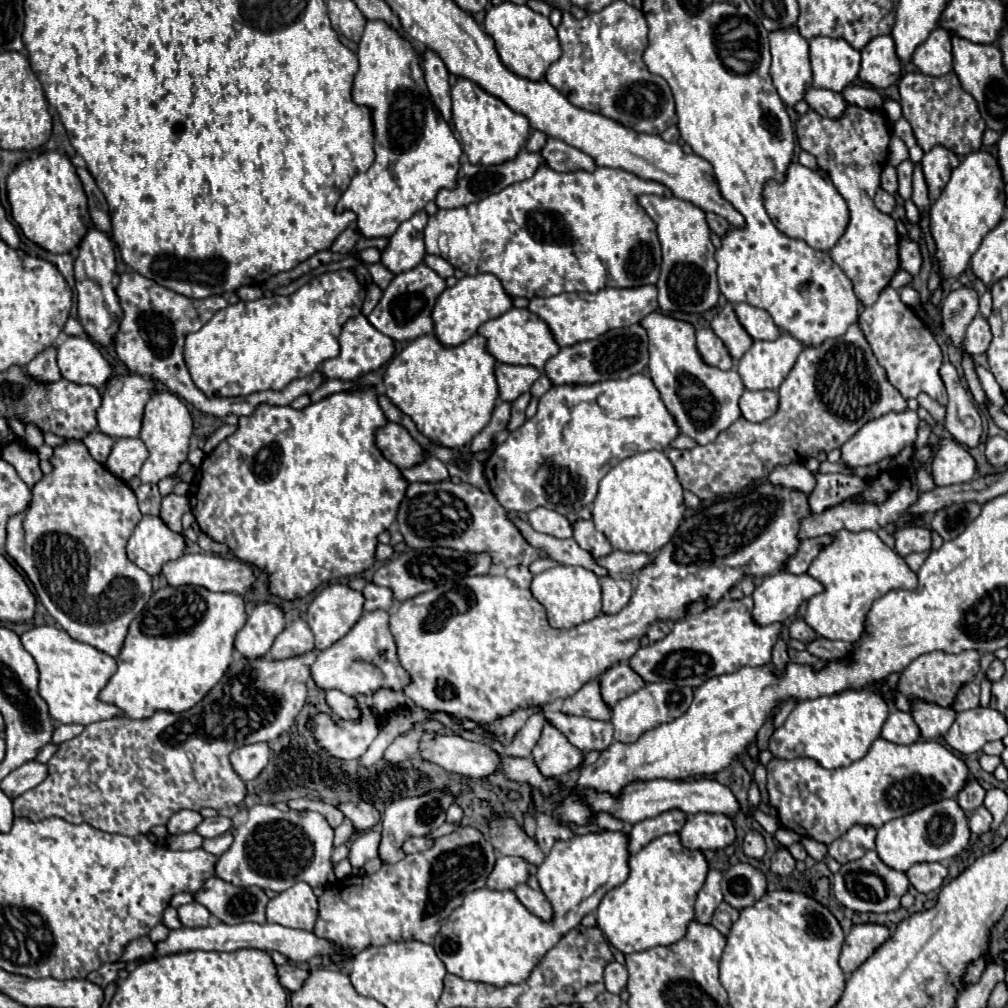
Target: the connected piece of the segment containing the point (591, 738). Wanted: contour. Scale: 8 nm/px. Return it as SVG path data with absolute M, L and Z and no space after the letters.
M544 712L546 720L556 726L568 740L574 744L582 754L588 754L592 750L606 750L610 742L614 740L614 728L612 722L608 720L592 720L592 718L582 718L582 716L568 716L562 712Z

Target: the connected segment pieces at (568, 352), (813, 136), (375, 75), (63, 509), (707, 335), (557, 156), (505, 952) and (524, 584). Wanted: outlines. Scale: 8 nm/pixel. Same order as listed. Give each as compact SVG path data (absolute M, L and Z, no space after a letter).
M632 324L628 328L610 330L600 338L560 348L560 352L546 362L544 372L552 384L596 384L602 380L618 380L644 372L648 366L648 356L648 332L644 332L644 326L640 324Z
M848 106L840 120L830 120L810 110L798 120L796 136L802 150L816 156L820 168L828 172L836 190L848 204L850 224L838 244L830 250L830 258L852 280L858 300L864 306L872 306L900 268L896 222L892 216L882 214L874 206L874 194L880 186L880 172L888 158L890 138L886 116L880 110Z
M380 20L368 22L358 46L358 62L360 70L354 78L352 100L358 106L366 106L372 114L376 160L368 172L356 174L352 178L348 190L340 196L336 204L336 212L352 210L356 214L356 230L364 238L380 236L390 238L404 220L408 220L412 214L422 210L430 200L434 200L438 190L456 188L456 174L460 168L462 148L450 126L444 122L444 118L432 104L420 68L420 56L408 38L400 36L396 30L392 30L388 24Z
M64 440L64 444L54 446L50 464L54 470L34 484L30 506L8 520L6 552L32 580L44 608L60 628L70 634L70 638L116 658L130 622L148 604L152 594L152 578L132 564L124 550L134 526L142 518L142 512L138 510L130 486L112 476L104 464L92 460L82 440Z
M702 328L702 330L696 332L696 346L698 346L702 360L708 366L714 366L714 368L720 368L720 370L730 370L734 366L726 346L722 344L722 340L710 328Z
M552 136L546 138L546 144L542 146L540 156L544 158L546 166L556 172L574 172L574 170L594 172L596 170L596 164L592 162L592 158L586 152L582 152L574 146L568 146L566 142L556 140Z
M604 832L604 834L586 834L586 836L574 836L572 840L560 840L552 846L550 854L544 858L544 862L538 866L538 884L546 898L552 904L554 916L550 922L540 920L532 912L528 912L518 898L510 892L496 892L488 888L480 888L476 892L470 892L462 906L452 912L452 916L444 922L440 932L434 938L434 950L444 962L446 970L454 976L460 976L462 980L492 984L492 986L508 986L508 984L522 984L528 980L532 968L546 956L548 950L552 950L564 934L568 934L572 928L580 924L580 920L594 912L602 900L602 896L620 886L628 878L628 848L626 848L626 834L618 832Z
M512 566L512 568L508 568L506 576L520 588L530 588L532 578L534 578L534 574L526 566Z

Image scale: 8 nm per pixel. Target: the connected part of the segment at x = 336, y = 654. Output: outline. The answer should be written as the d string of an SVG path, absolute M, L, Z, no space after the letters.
M364 612L354 628L328 650L320 652L316 662L312 664L312 678L318 688L330 690L336 688L344 694L366 694L372 696L378 688L402 690L410 678L406 670L400 666L396 658L396 644L388 626L388 612Z

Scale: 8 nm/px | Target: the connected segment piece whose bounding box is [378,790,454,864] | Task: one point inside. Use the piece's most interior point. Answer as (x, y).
(412, 816)

